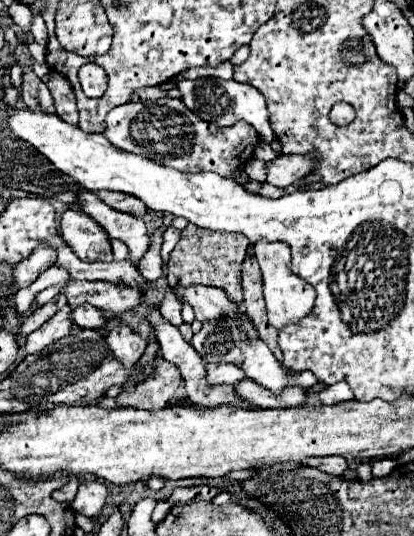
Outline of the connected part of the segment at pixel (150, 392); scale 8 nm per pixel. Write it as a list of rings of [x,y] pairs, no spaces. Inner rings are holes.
[[[161,355],[155,357],[155,371],[147,375],[147,379],[131,389],[122,389],[117,396],[117,407],[143,407],[155,411],[155,407],[163,407],[175,397],[175,391],[181,385],[179,369],[165,361]]]

